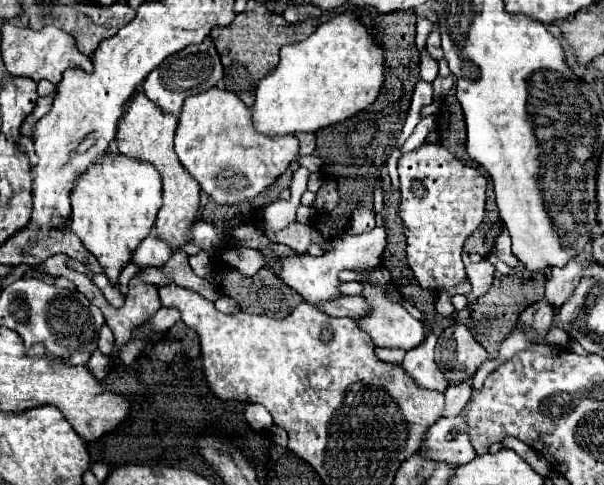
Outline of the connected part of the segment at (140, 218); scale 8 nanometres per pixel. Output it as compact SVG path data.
M106 151L94 165L88 165L88 169L76 177L70 203L70 231L74 231L98 259L110 283L116 283L122 267L130 263L136 245L150 233L156 221L158 207L162 205L162 177L148 161Z

